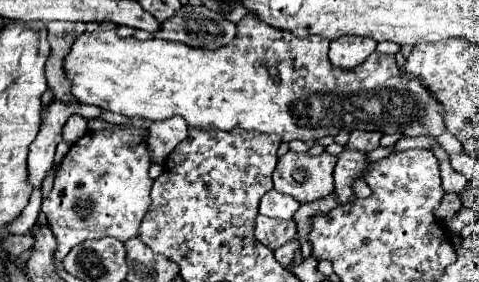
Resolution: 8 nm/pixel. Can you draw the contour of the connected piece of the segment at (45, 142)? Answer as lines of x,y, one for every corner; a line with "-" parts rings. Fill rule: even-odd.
53,100
49,106
43,106
39,134
29,146
29,182
33,188
41,188
43,178
47,176
49,168
53,166
53,156
57,144
63,140
63,126
69,116
79,114
83,118
95,118
101,114
97,106
87,104
65,104

